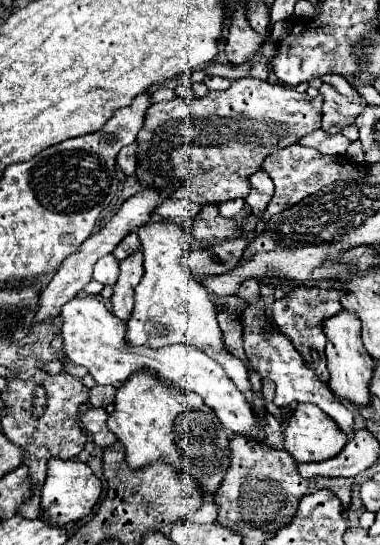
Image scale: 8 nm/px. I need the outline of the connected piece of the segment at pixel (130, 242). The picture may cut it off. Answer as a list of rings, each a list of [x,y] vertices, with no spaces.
[[[130,233],[130,235],[126,235],[124,241],[114,249],[112,255],[114,255],[118,261],[122,261],[122,259],[126,259],[128,255],[136,253],[138,249],[140,249],[140,239],[138,239],[136,233]]]

